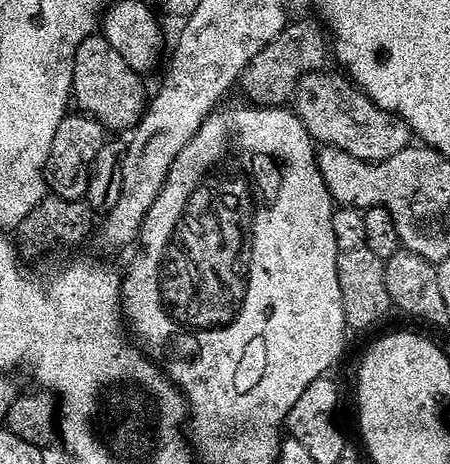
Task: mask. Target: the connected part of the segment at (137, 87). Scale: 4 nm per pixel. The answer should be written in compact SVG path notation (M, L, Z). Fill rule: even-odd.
M93 34L80 43L74 54L71 99L81 113L93 116L109 133L120 134L123 128L136 127L146 111L144 84L140 80L141 73L126 66L122 54L106 42L103 34Z

